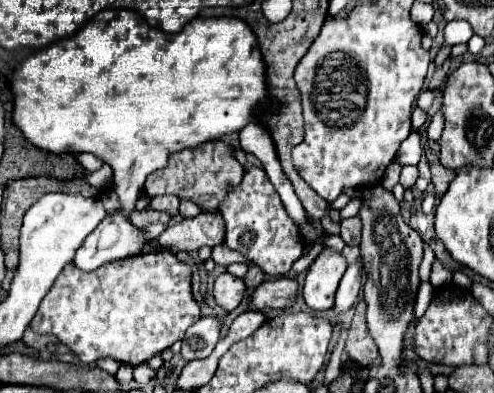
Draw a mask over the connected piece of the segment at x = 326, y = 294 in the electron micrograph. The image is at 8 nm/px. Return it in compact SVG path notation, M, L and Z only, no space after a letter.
M322 250L314 264L308 268L302 296L314 312L326 312L334 304L334 294L340 278L346 272L346 260L342 254Z

